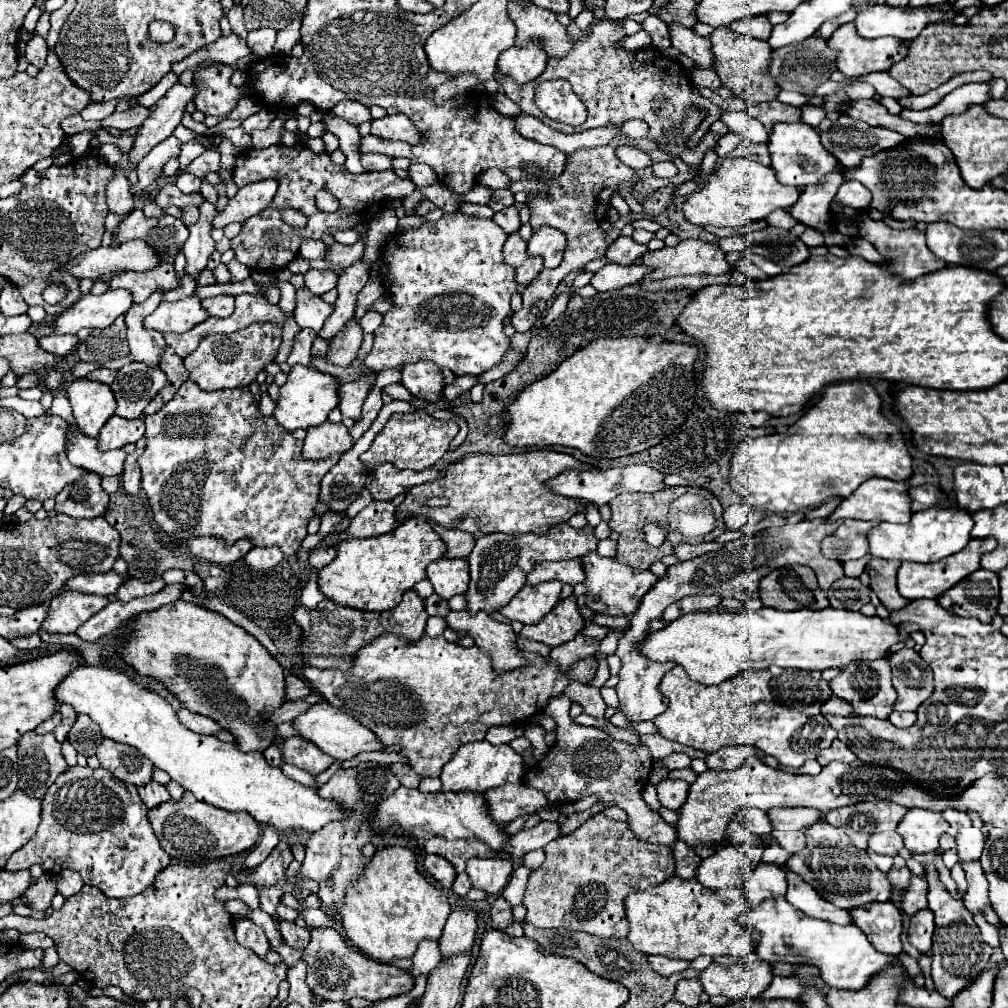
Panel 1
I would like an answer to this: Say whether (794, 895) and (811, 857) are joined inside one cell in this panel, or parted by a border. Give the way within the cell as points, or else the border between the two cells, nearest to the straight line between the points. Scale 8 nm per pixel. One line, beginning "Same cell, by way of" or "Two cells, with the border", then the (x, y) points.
Two cells, with the border (785, 867), (789, 868), (793, 873), (800, 875), (803, 881), (806, 881), (813, 887), (823, 899), (833, 903), (839, 909), (850, 911)

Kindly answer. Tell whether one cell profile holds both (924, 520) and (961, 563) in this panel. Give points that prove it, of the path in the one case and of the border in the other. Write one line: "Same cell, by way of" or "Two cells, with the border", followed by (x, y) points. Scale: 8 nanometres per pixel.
Two cells, with the border (901, 562), (936, 564), (937, 561), (945, 560), (945, 557), (960, 553), (972, 538)

